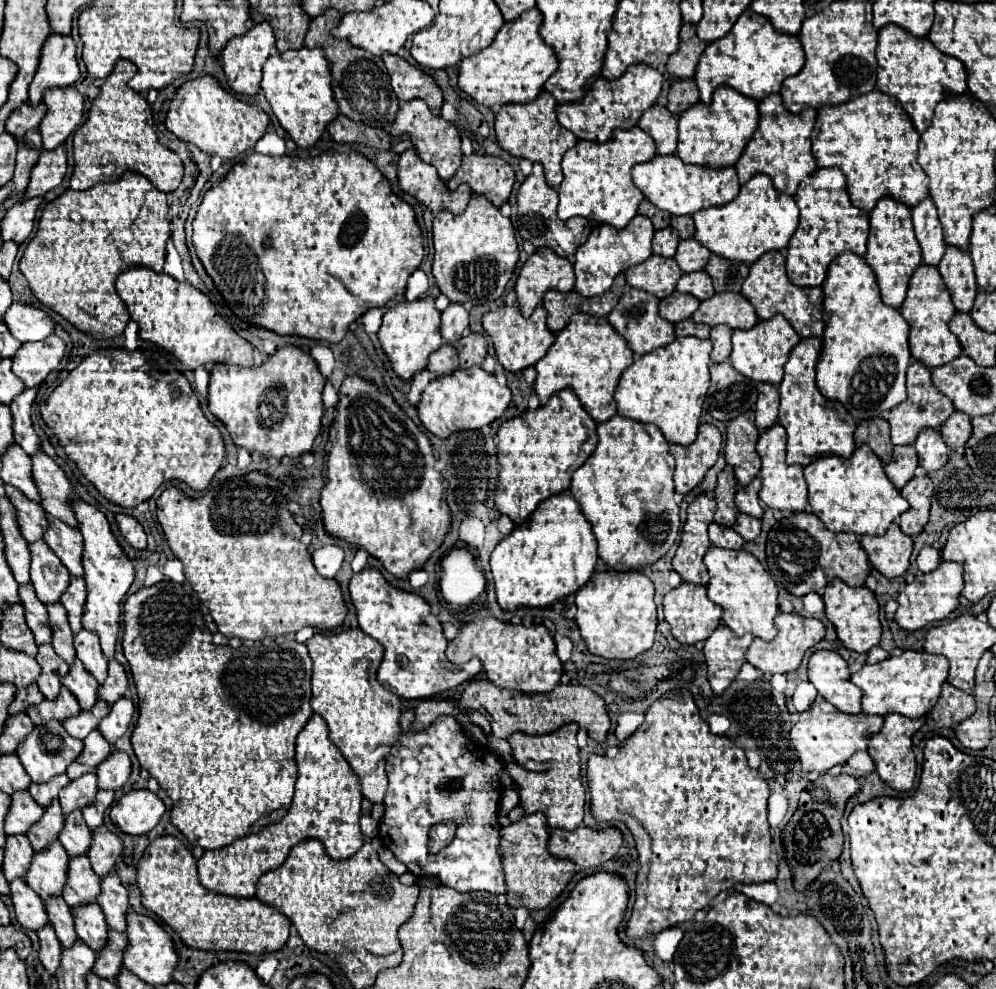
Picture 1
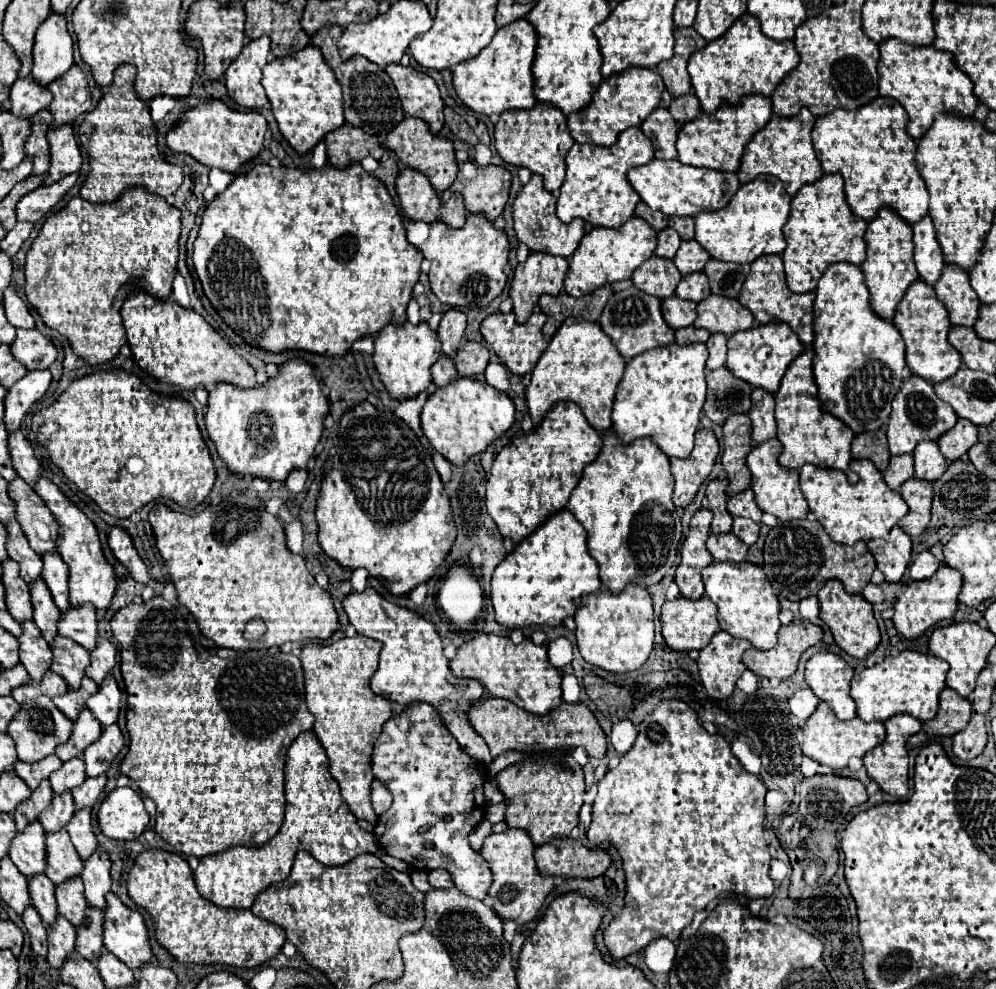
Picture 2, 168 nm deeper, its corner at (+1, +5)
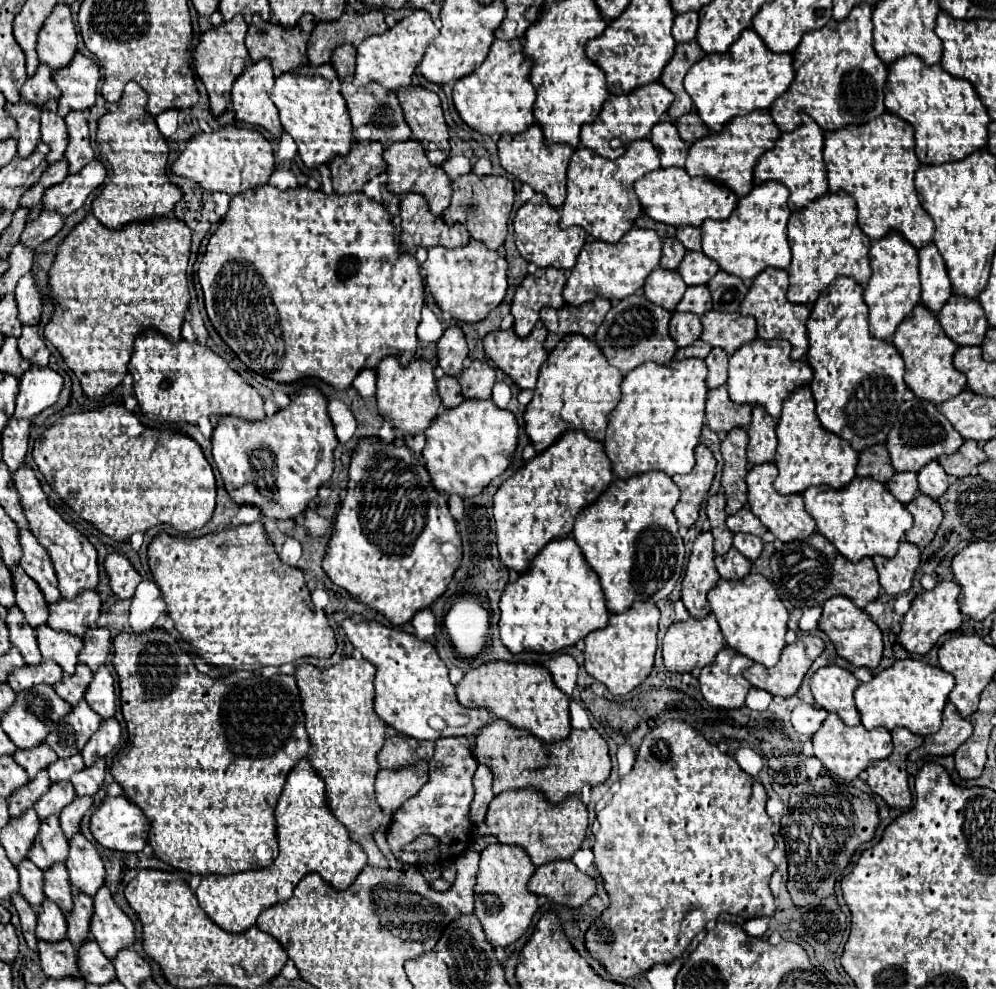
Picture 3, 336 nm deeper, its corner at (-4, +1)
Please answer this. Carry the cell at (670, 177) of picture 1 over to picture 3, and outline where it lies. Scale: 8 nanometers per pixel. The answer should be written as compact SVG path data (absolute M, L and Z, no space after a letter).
M680 167L656 169L644 177L640 177L634 185L634 193L642 203L642 209L654 221L666 225L692 225L700 227L706 219L726 219L738 203L738 197L722 183L704 179L704 177L690 177Z

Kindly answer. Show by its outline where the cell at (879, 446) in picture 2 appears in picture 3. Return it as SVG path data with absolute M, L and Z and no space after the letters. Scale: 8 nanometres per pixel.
M872 445L870 449L864 449L858 457L860 457L856 467L858 477L872 477L880 483L888 483L896 473L890 463L886 445Z

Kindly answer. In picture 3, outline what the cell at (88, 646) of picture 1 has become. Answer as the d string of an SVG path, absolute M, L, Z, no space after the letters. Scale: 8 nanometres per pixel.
M96 591L80 593L74 599L60 599L48 603L48 625L56 631L68 631L78 637L90 629L88 623L96 623L100 617L100 597Z

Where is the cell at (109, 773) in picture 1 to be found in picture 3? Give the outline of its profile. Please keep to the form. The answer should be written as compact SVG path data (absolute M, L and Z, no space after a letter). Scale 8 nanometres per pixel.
M110 717L108 721L100 723L100 729L90 737L90 741L86 743L86 747L82 749L82 757L86 767L90 767L98 757L106 757L110 751L114 751L114 747L120 745L120 723Z

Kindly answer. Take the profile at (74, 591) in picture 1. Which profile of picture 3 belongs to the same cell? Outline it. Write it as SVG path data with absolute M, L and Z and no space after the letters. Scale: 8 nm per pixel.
M18 529L18 541L22 545L20 567L38 583L46 603L58 601L62 595L58 591L58 581L52 569L52 561L48 561L48 553L40 547L36 537L28 529Z

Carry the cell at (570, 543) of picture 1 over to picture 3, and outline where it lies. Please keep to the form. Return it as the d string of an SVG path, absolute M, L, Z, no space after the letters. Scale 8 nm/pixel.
M572 537L552 541L546 545L546 549L532 561L532 567L528 573L518 577L516 583L508 583L502 599L500 599L500 639L504 647L512 653L524 653L524 651L536 651L536 653L556 653L566 647L574 647L580 639L584 639L588 633L602 629L608 623L608 609L604 603L604 595L600 589L600 581L592 569L584 563L582 551L576 545Z

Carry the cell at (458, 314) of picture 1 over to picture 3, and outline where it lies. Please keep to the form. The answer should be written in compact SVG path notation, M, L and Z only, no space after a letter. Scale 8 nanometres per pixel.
M450 327L444 331L440 341L436 343L436 359L438 367L442 367L444 375L460 377L464 369L464 359L468 355L464 333L458 327Z

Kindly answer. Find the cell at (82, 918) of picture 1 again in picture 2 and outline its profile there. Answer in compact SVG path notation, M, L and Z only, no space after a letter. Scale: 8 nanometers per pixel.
M79 877L69 879L61 885L55 887L55 897L57 897L57 907L59 915L69 919L75 927L81 927L85 921L85 911L87 911L87 899L83 897L83 881Z

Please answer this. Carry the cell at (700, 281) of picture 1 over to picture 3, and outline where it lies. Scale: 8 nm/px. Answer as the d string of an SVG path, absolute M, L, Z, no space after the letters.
M696 285L696 287L688 287L682 301L676 305L676 311L686 311L686 313L694 313L698 317L702 317L704 313L708 313L712 309L712 301L710 301L710 293L706 285Z

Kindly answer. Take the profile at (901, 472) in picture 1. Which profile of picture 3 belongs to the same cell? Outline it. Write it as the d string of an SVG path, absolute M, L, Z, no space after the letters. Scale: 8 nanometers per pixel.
M894 473L892 481L886 487L898 501L902 501L902 505L908 505L908 501L912 501L912 497L918 491L918 475L916 473Z

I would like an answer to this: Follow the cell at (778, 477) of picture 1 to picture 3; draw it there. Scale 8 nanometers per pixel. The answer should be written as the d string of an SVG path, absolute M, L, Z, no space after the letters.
M764 463L764 465L756 465L750 469L750 473L746 475L746 485L748 485L748 507L750 511L766 525L766 529L770 533L774 533L776 539L780 539L782 543L790 543L790 541L804 541L808 539L814 531L816 531L816 523L814 519L806 513L804 509L804 501L802 495L780 495L774 489L774 479L776 479L776 465L774 463Z

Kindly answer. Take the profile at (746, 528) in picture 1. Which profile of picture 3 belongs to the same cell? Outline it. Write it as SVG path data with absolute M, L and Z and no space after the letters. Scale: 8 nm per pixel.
M736 533L734 535L734 547L744 557L748 557L750 561L758 559L760 553L762 553L762 541L760 541L760 537L754 537L754 535L748 535L748 533Z

